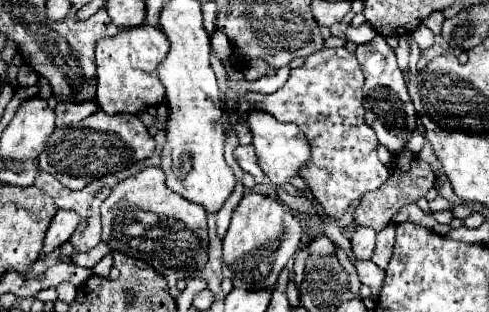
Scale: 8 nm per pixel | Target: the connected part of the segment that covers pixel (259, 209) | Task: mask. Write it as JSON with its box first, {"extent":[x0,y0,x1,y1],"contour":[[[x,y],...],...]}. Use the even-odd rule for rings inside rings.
{"extent":[223,193,303,291],"contour":[[[245,193],[233,209],[231,225],[223,239],[223,277],[229,277],[235,287],[247,291],[273,287],[281,269],[297,253],[301,237],[303,229],[299,217],[279,199]]]}

